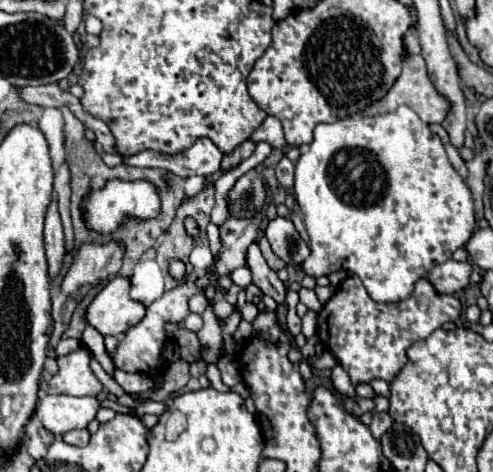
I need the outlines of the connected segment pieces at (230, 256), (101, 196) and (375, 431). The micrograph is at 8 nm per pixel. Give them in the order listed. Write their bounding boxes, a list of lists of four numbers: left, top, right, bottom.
[[214,216,260,274],[84,180,160,234],[370,412,392,440]]

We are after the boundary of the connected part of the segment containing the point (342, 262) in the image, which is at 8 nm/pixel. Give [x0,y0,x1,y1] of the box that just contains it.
[294,106,476,302]

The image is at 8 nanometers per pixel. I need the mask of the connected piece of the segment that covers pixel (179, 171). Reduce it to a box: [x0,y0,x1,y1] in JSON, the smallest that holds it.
[122,138,224,178]

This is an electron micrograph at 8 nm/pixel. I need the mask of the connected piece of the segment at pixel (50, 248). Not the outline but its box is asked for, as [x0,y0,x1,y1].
[44,200,64,278]

